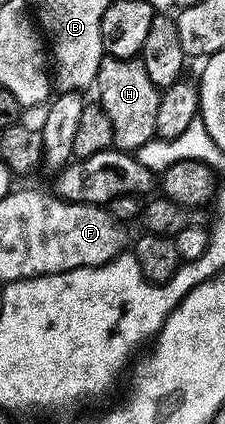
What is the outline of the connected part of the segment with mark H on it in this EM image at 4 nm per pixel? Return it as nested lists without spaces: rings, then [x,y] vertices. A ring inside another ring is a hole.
[[[106,54],[99,66],[96,92],[101,109],[107,114],[107,118],[111,118],[113,147],[117,151],[136,153],[139,146],[157,136],[155,114],[159,114],[161,92],[155,86],[155,82],[147,78],[147,70],[143,70],[140,59],[124,60]]]

